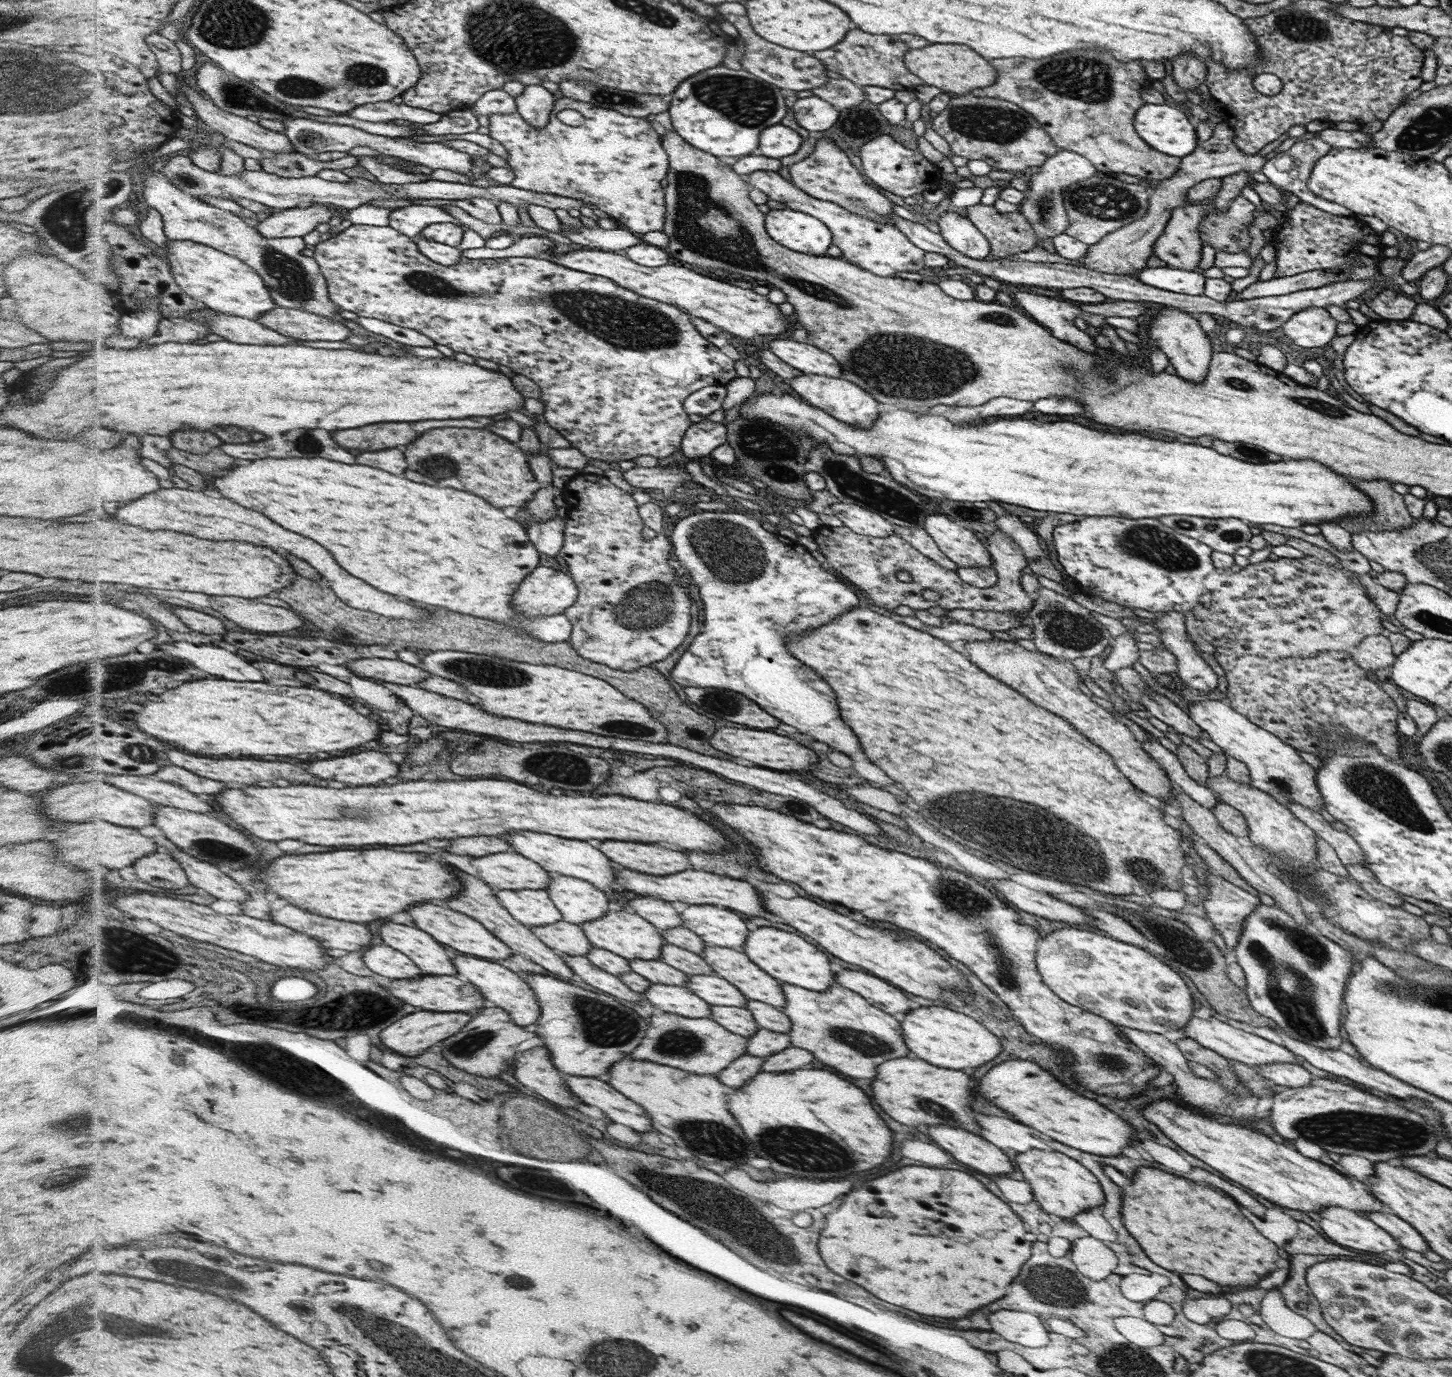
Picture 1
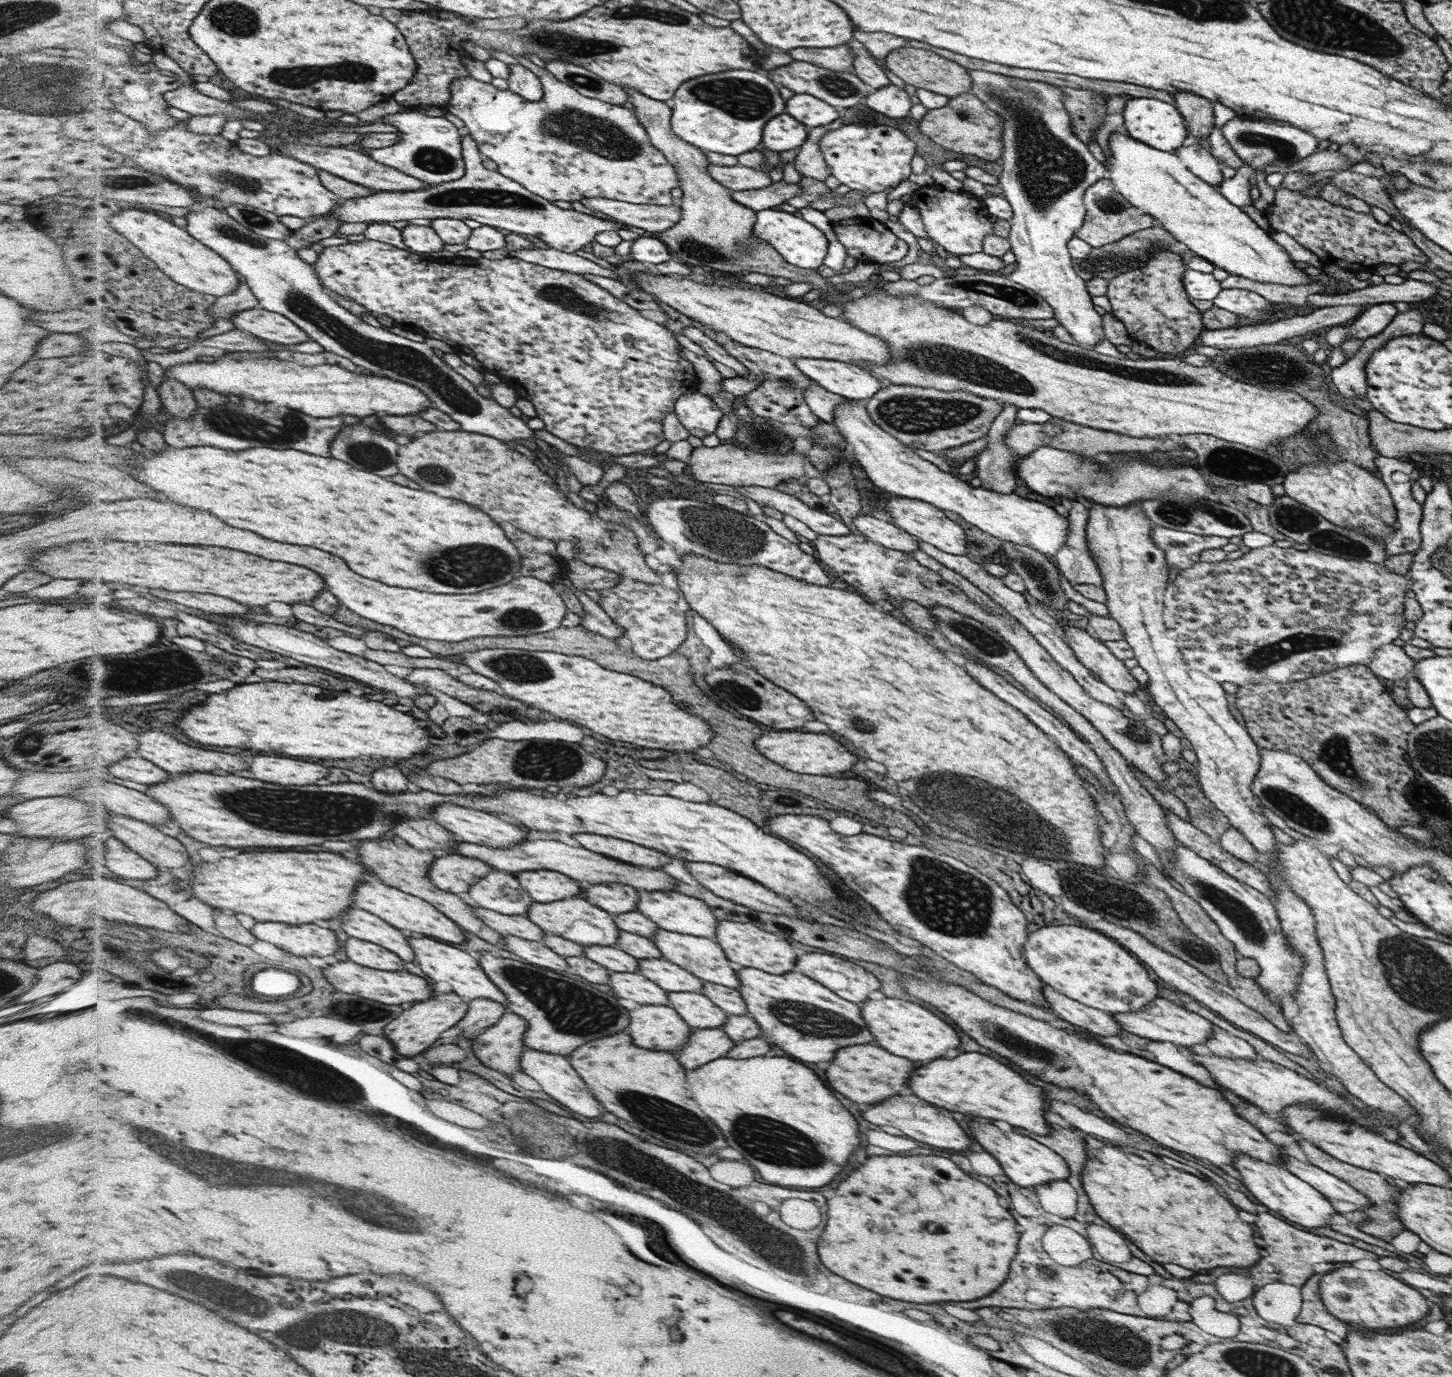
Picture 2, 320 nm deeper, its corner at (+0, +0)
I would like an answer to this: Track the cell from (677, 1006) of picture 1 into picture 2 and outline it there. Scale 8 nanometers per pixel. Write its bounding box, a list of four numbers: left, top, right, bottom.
[609,971,670,1006]

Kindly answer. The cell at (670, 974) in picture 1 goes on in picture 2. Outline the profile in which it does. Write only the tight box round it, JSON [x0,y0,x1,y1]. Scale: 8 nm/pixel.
[583,946,639,973]

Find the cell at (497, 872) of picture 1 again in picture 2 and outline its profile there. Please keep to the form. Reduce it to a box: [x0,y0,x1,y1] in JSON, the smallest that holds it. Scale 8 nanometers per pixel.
[430,853,495,895]

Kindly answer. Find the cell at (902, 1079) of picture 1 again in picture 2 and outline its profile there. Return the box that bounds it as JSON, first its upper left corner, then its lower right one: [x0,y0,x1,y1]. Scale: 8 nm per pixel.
[824,1044,916,1104]

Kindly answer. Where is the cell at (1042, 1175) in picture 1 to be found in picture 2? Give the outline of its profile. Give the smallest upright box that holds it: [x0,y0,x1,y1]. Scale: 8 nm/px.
[969,1121,1071,1190]

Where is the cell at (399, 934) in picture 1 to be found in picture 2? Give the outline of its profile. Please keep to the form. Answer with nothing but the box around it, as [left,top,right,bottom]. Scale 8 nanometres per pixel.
[339,906,415,962]

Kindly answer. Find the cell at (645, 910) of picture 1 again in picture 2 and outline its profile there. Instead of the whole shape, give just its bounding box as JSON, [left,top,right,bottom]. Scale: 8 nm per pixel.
[579,881,638,915]

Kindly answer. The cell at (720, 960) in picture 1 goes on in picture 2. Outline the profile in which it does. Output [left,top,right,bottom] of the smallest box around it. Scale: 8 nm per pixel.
[652,928,742,989]

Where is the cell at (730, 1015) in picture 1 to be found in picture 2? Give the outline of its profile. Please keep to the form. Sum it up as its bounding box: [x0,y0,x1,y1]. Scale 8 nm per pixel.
[668,992,728,1029]

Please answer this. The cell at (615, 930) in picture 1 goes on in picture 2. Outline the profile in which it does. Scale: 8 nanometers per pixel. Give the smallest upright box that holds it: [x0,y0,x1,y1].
[528,898,619,946]

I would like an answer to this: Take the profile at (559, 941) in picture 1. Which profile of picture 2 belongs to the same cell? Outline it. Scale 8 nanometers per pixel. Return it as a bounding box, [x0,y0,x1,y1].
[470,902,546,941]

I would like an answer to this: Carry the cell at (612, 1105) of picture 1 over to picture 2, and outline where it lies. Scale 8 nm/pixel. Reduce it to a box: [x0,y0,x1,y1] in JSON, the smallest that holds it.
[522,1048,606,1118]

